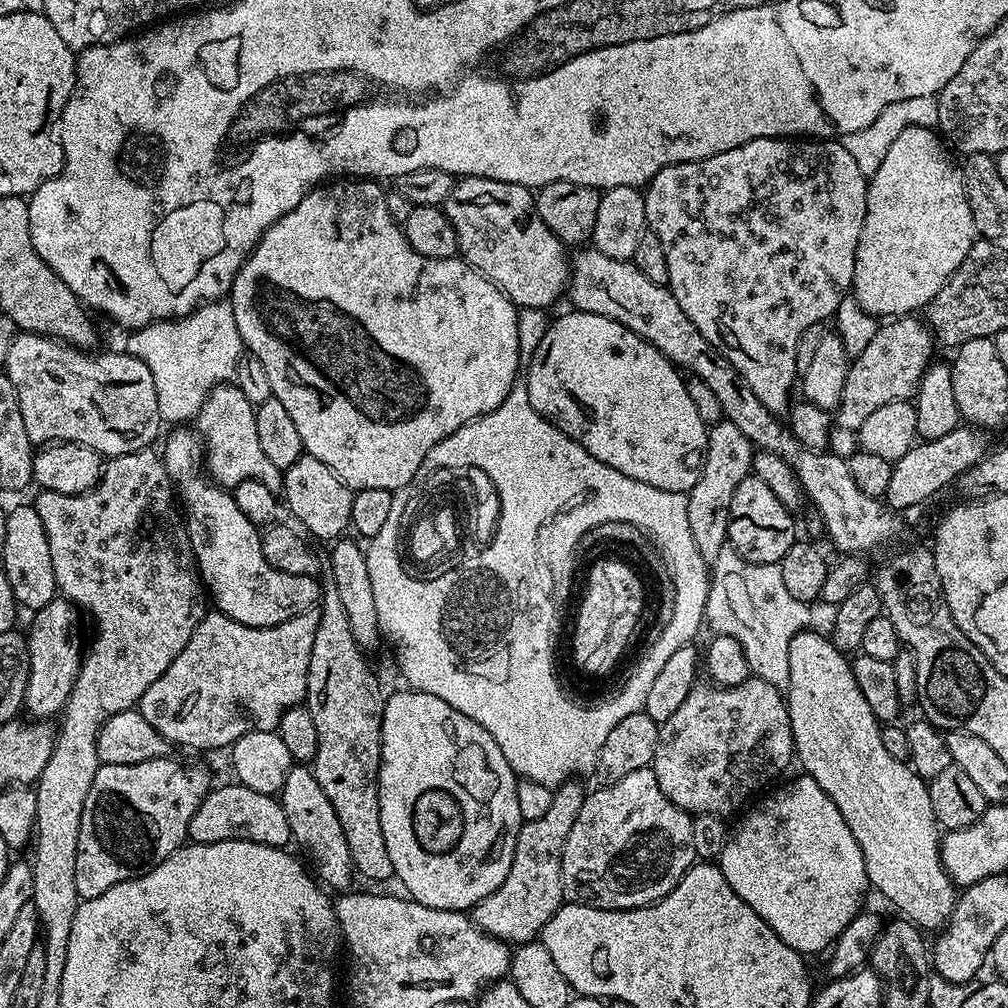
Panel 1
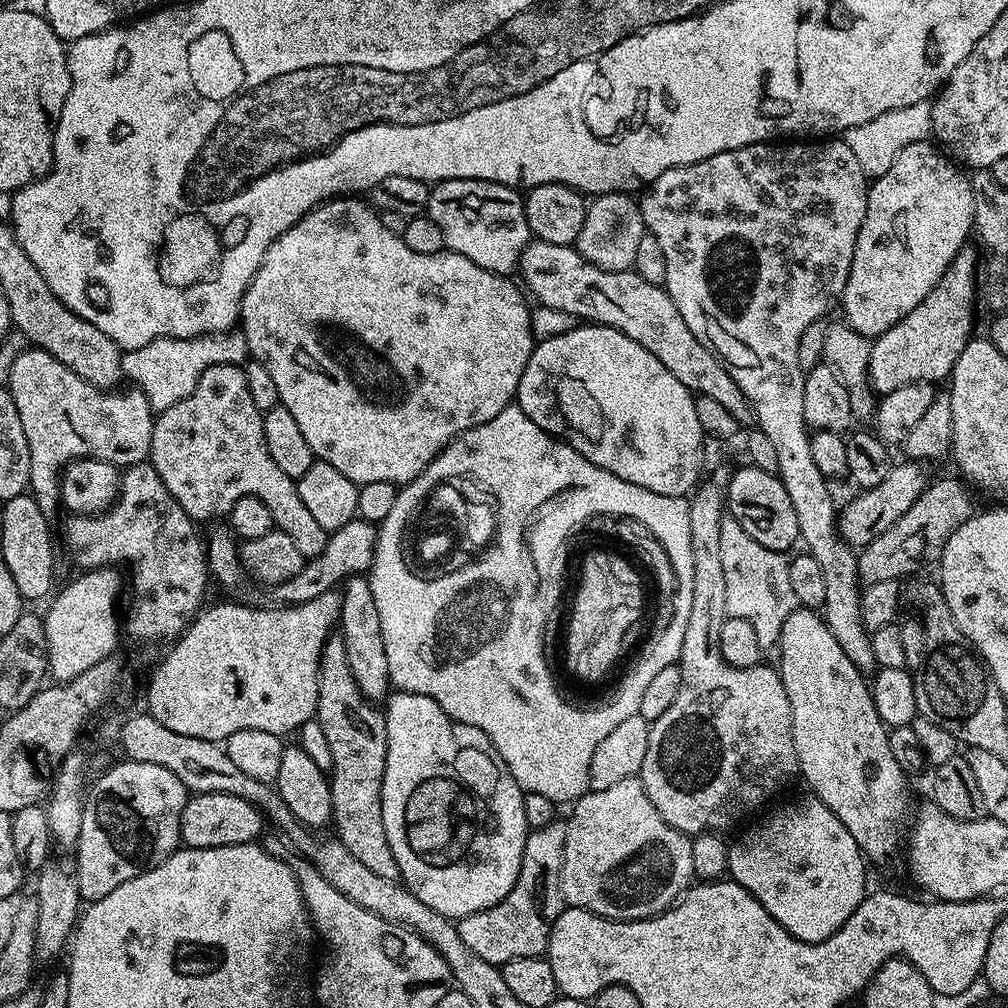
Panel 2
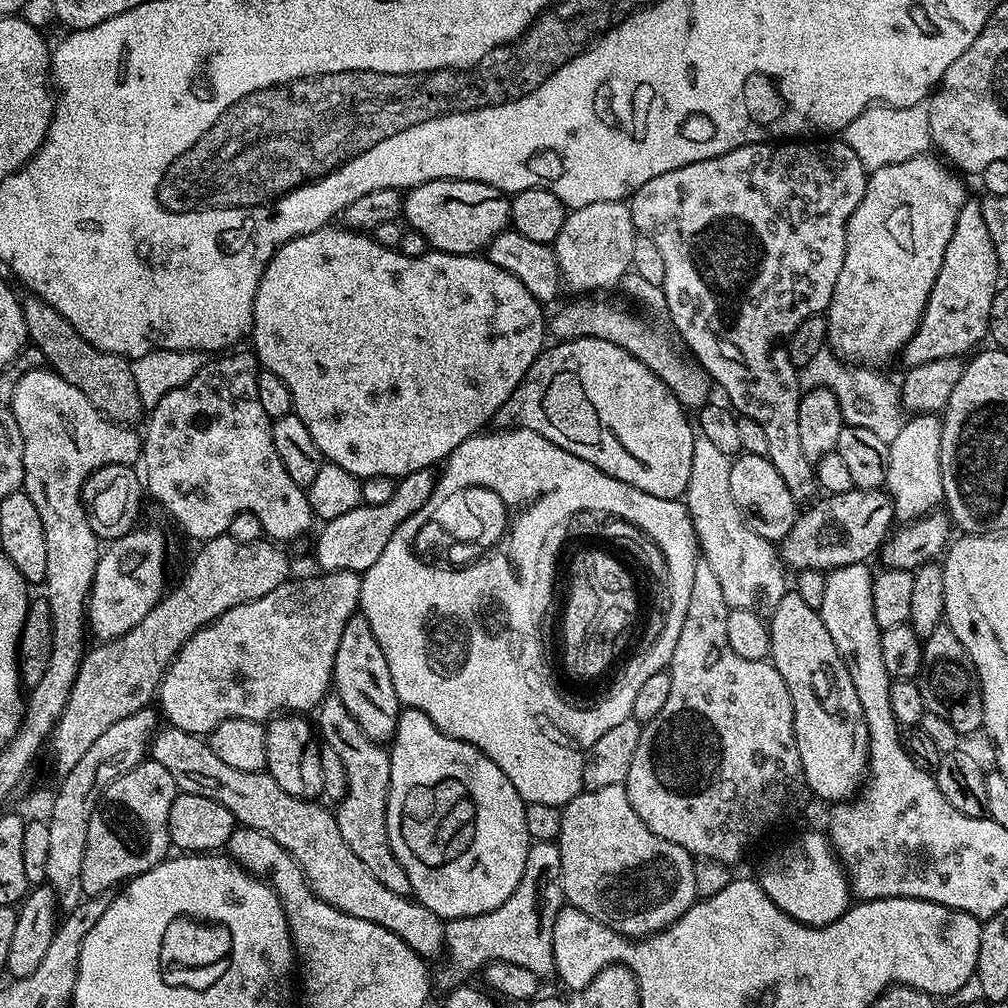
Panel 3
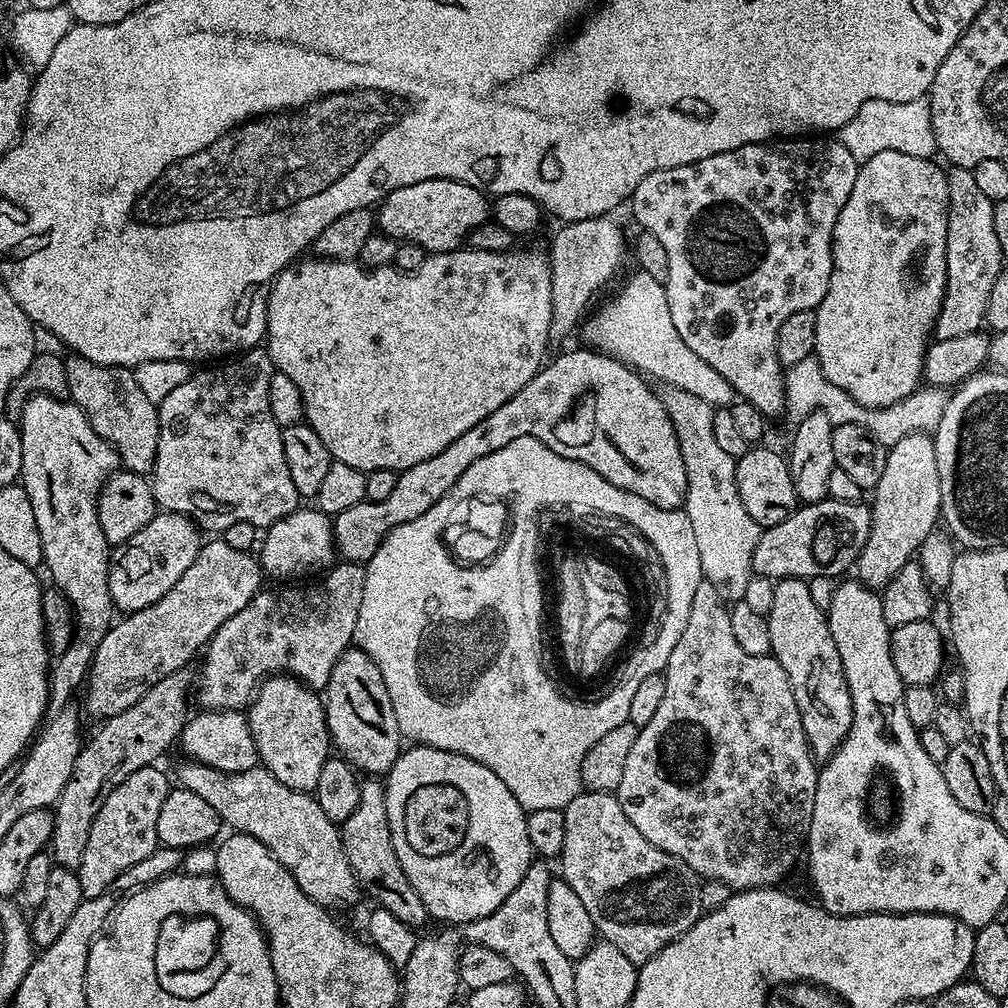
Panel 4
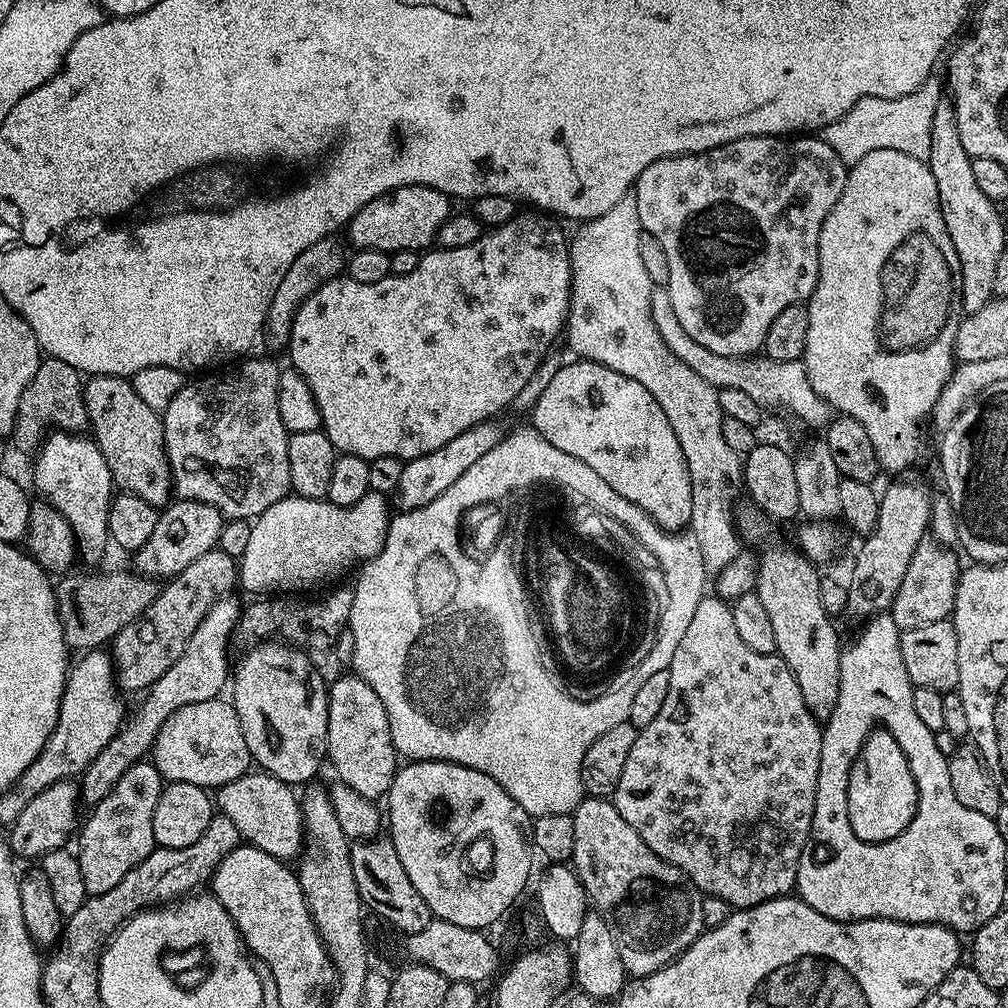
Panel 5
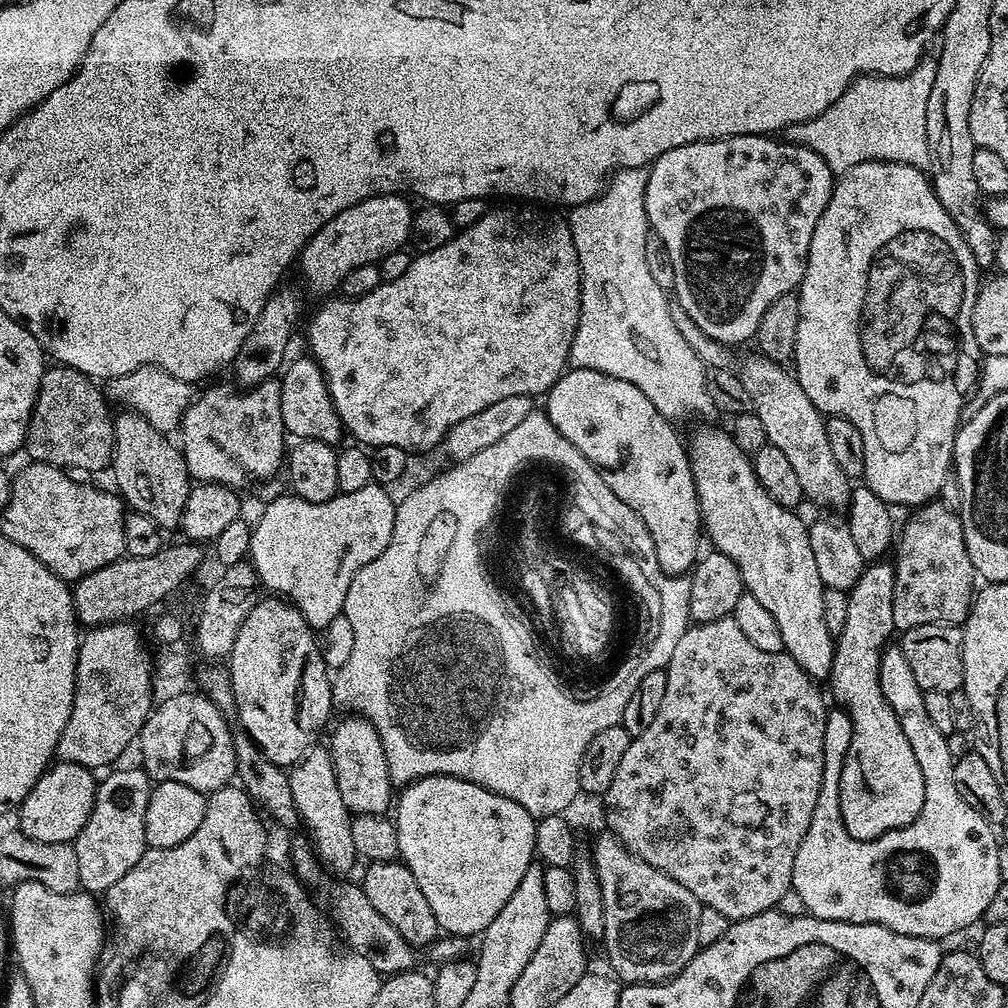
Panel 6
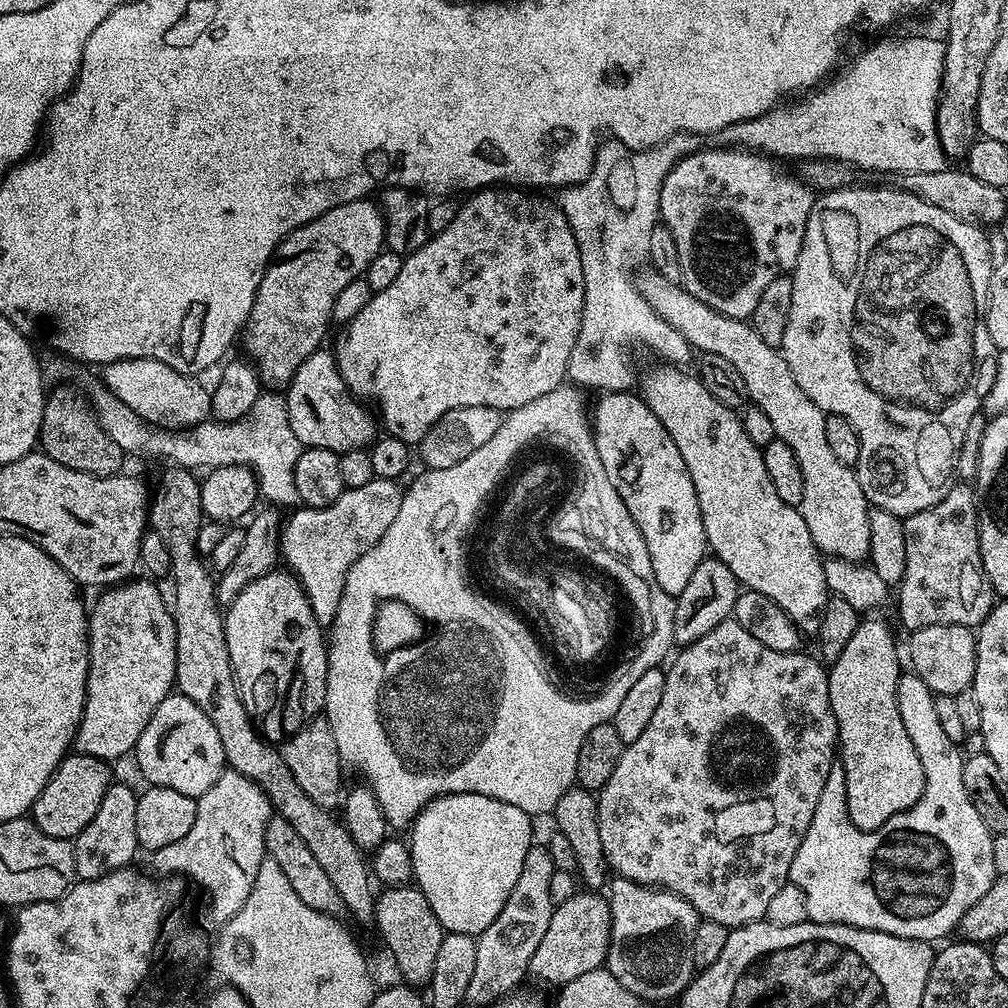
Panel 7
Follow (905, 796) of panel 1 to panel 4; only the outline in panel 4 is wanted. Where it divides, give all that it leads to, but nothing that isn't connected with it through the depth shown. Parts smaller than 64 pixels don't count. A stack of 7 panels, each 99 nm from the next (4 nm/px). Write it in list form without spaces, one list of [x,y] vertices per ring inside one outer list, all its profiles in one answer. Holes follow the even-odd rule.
[[[777,580],[772,592],[772,605],[766,608],[770,626],[771,655],[786,670],[790,678],[790,690],[794,690],[794,702],[798,702],[798,714],[802,714],[802,730],[817,761],[829,760],[846,738],[852,721],[852,699],[848,683],[844,677],[842,658],[838,658],[838,646],[830,634],[830,626],[825,609],[814,606],[810,599],[807,580]]]

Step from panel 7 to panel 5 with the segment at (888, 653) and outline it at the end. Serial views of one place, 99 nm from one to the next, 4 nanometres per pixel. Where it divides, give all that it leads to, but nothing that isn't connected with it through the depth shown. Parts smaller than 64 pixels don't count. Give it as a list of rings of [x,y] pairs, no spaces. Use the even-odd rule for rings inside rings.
[[[900,478],[897,484],[889,486],[885,492],[879,493],[880,509],[878,510],[878,522],[874,530],[868,536],[859,541],[860,549],[852,560],[852,577],[847,577],[848,607],[849,613],[867,618],[887,613],[892,607],[894,598],[898,594],[898,586],[902,586],[902,578],[906,574],[906,566],[910,566],[910,558],[914,558],[914,550],[921,541],[926,538],[932,518],[932,492],[924,489],[922,485],[915,484],[912,480]],[[880,726],[869,732],[854,766],[848,783],[848,813],[850,826],[862,842],[877,844],[890,838],[898,838],[916,813],[918,790],[916,779],[910,770],[910,762],[904,753],[904,745],[897,733]]]

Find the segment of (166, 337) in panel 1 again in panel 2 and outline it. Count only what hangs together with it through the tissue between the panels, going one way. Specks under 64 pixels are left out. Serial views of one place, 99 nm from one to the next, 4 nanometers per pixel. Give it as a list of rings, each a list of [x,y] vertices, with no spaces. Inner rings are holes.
[[[233,330],[215,336],[195,336],[193,340],[155,340],[141,348],[127,349],[122,355],[122,370],[150,402],[153,413],[159,414],[190,395],[204,371],[219,364],[243,365],[249,356],[243,331]]]

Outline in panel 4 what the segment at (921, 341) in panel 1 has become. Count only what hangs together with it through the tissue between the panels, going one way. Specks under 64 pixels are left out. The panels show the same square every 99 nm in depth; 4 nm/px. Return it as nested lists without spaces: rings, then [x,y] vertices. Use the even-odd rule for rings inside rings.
[[[967,168],[947,169],[948,221],[946,222],[946,290],[944,305],[936,319],[936,340],[962,338],[962,334],[981,331],[987,303],[1006,257],[998,246],[994,230],[995,203],[982,194],[974,174]]]

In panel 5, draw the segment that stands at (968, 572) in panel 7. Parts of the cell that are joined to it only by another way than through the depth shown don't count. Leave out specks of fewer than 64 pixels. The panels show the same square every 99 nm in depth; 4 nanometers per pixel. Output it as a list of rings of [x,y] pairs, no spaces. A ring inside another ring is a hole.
[[[925,538],[914,550],[914,558],[910,558],[910,566],[906,566],[902,586],[898,586],[898,594],[890,609],[890,614],[900,629],[913,628],[919,624],[929,624],[951,617],[956,587],[962,571],[962,564],[956,561],[956,556],[952,552],[955,551],[951,547],[931,538]]]

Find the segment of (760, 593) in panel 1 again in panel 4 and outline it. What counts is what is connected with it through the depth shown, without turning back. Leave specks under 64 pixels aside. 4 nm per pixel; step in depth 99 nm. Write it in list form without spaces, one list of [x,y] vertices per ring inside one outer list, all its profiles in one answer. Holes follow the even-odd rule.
[[[667,386],[659,389],[658,395],[666,414],[670,414],[670,422],[674,426],[674,434],[678,438],[678,446],[682,450],[682,458],[686,462],[686,478],[688,493],[684,499],[683,512],[688,515],[694,529],[694,539],[698,545],[698,555],[702,557],[702,574],[704,579],[720,592],[726,602],[745,599],[744,591],[748,583],[754,580],[752,571],[752,555],[754,546],[758,546],[758,538],[762,531],[760,525],[746,514],[746,506],[742,506],[742,498],[736,485],[737,459],[726,454],[714,438],[714,409],[712,405],[702,402],[702,398],[694,398],[694,394],[686,394],[686,390],[678,390]]]

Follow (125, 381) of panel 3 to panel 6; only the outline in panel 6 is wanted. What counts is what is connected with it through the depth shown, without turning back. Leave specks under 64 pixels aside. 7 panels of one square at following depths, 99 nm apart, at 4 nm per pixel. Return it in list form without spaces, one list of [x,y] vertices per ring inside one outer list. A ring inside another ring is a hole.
[[[117,411],[112,426],[114,450],[110,473],[116,479],[115,491],[131,511],[146,514],[146,518],[153,520],[161,530],[179,529],[190,487],[183,451],[173,441],[172,445],[165,433],[154,430],[154,426],[137,412]]]

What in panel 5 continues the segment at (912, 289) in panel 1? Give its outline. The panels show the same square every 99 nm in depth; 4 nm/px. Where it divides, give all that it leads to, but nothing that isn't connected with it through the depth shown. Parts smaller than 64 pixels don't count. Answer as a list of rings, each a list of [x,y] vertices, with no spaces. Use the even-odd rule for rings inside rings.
[[[879,148],[870,150],[870,154],[849,167],[846,186],[842,186],[842,198],[834,202],[834,210],[826,214],[826,222],[822,222],[822,234],[818,234],[818,282],[814,286],[812,297],[806,301],[806,307],[808,329],[802,359],[810,378],[810,386],[814,386],[814,394],[825,400],[833,413],[854,418],[854,422],[862,422],[866,434],[870,434],[870,442],[874,442],[874,454],[885,473],[907,473],[904,471],[924,452],[923,424],[931,417],[934,402],[938,402],[938,394],[942,394],[946,382],[952,377],[956,335],[964,307],[958,254],[954,254],[954,242],[950,242],[950,234],[946,234],[946,222],[942,222],[942,210],[938,202],[938,186],[925,161],[910,154],[902,154],[902,150]]]

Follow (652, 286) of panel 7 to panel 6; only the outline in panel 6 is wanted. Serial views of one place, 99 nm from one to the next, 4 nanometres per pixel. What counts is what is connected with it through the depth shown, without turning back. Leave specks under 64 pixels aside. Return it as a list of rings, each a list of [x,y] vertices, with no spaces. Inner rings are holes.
[[[753,354],[748,364],[738,368],[738,375],[746,390],[750,390],[752,412],[762,420],[767,443],[778,446],[778,450],[786,454],[794,474],[798,474],[805,497],[816,504],[825,504],[828,510],[847,509],[853,481],[838,467],[826,439],[825,417],[816,409],[814,402],[806,398],[806,390],[802,390],[795,375],[785,365],[775,364],[759,354]]]

